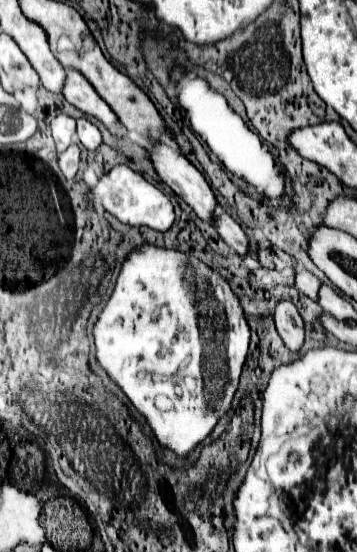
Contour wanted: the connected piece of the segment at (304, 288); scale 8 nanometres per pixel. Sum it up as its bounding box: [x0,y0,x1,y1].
[294,268,320,300]

